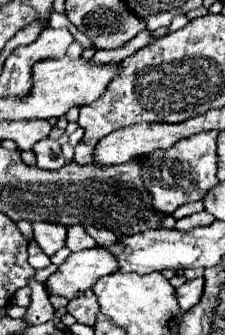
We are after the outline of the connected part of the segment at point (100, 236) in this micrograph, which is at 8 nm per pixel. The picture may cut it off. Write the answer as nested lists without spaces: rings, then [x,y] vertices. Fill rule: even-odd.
[[[83,225],[85,231],[97,241],[97,245],[113,245],[117,241],[117,235],[113,231],[107,231],[107,229],[95,229],[93,225]]]

